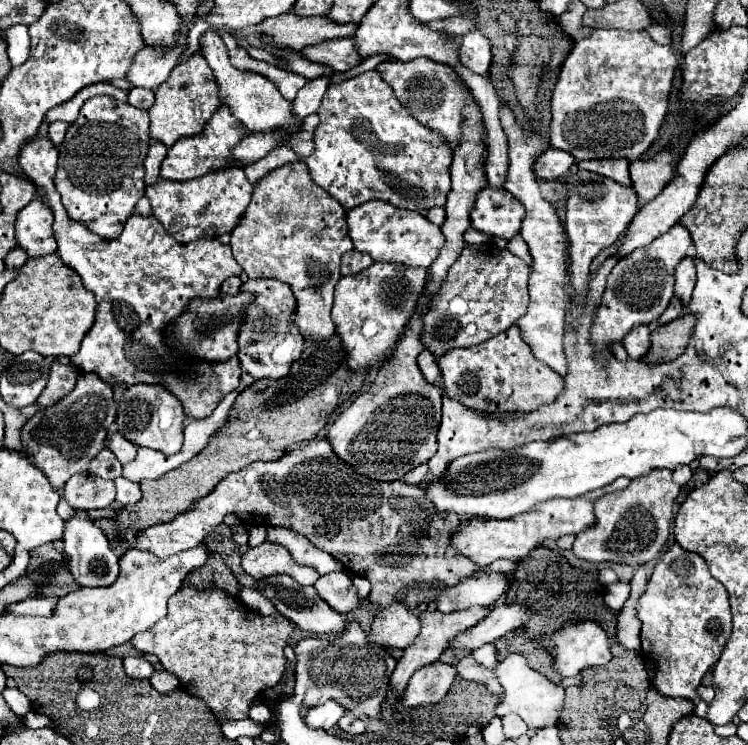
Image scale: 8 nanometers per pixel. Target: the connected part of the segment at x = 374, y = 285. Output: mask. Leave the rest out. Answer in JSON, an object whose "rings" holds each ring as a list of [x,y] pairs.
{"rings":[[[372,263],[368,269],[356,275],[342,277],[334,291],[332,319],[336,323],[336,333],[348,351],[348,367],[352,371],[368,367],[378,369],[378,365],[392,355],[392,349],[402,335],[406,323],[416,311],[416,305],[424,293],[426,269],[406,267],[398,263]]]}

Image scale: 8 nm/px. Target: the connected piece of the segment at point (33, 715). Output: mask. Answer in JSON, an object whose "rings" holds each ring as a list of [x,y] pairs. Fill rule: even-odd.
{"rings":[[[31,711],[28,715],[23,717],[24,724],[31,729],[39,729],[53,725],[53,721],[47,716]]]}

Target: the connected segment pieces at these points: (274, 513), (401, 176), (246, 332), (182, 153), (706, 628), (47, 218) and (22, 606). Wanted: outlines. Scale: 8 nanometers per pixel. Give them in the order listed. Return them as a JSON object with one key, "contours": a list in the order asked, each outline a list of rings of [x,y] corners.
{"contours":[[[[320,439],[312,441],[312,445],[286,453],[282,459],[274,463],[254,463],[236,473],[228,473],[222,485],[216,485],[212,493],[198,499],[194,507],[190,507],[186,513],[180,513],[170,523],[158,523],[140,531],[136,535],[136,549],[150,551],[160,561],[168,559],[174,553],[200,545],[208,535],[208,523],[212,529],[218,523],[222,523],[228,513],[236,515],[242,523],[250,525],[284,525],[286,529],[306,535],[306,539],[314,547],[330,553],[338,563],[346,567],[346,571],[366,577],[372,583],[372,605],[376,607],[370,631],[372,641],[382,647],[406,649],[420,633],[420,621],[418,617],[410,617],[408,607],[398,597],[412,587],[434,587],[434,585],[452,587],[458,585],[458,581],[462,581],[464,577],[474,575],[476,571],[476,565],[470,559],[456,555],[450,545],[450,535],[458,527],[460,517],[456,513],[448,513],[448,517],[442,519],[434,509],[434,503],[428,501],[426,489],[428,489],[426,483],[408,485],[402,481],[392,481],[392,483],[372,481],[356,473],[348,463],[344,463],[334,453],[328,439]]],[[[366,71],[362,75],[330,85],[320,103],[318,115],[320,123],[314,131],[314,153],[302,161],[308,165],[312,181],[330,193],[336,201],[340,201],[346,211],[370,199],[380,199],[396,207],[420,213],[446,205],[452,163],[450,147],[438,131],[424,127],[406,107],[402,107],[390,85],[378,77],[378,71]]],[[[248,279],[240,291],[254,293],[254,301],[242,309],[242,325],[238,331],[238,359],[244,371],[254,379],[282,379],[290,373],[294,361],[304,351],[306,339],[294,323],[296,297],[290,285],[276,279]]],[[[222,105],[214,117],[208,121],[206,131],[196,137],[182,137],[178,143],[174,143],[168,149],[168,155],[162,161],[162,169],[160,169],[160,177],[168,179],[168,181],[190,181],[196,177],[206,175],[210,169],[220,169],[228,163],[228,151],[250,131],[244,129],[230,113],[228,109]]],[[[674,543],[662,559],[656,563],[654,573],[648,581],[646,593],[638,603],[638,619],[642,621],[642,657],[646,663],[646,671],[650,675],[650,685],[666,697],[684,697],[694,703],[694,713],[698,717],[706,715],[708,705],[698,697],[696,689],[702,683],[706,671],[720,659],[722,649],[732,631],[732,615],[728,605],[728,591],[720,581],[710,575],[706,561],[698,553],[690,553]]],[[[36,195],[16,219],[16,241],[30,257],[44,257],[56,251],[52,235],[52,211],[42,195]]],[[[28,597],[24,601],[18,601],[14,605],[8,605],[4,609],[4,613],[10,613],[10,615],[40,615],[40,617],[46,617],[54,611],[54,605],[58,603],[58,597],[48,597],[48,599],[42,599],[42,597]]]]}

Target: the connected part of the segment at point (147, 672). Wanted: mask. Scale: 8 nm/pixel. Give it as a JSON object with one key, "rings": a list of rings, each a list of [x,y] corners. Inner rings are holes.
{"rings":[[[126,657],[124,669],[126,669],[126,675],[132,679],[150,679],[154,673],[154,665],[140,657]]]}

